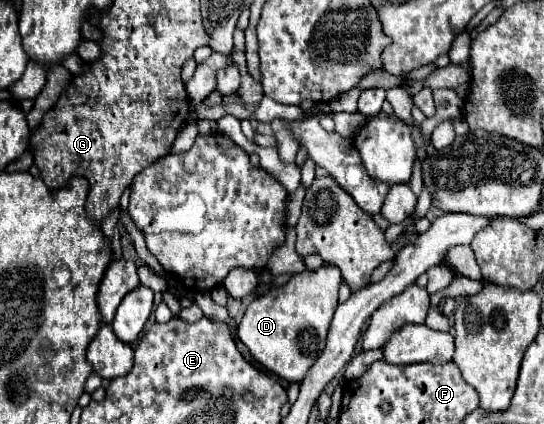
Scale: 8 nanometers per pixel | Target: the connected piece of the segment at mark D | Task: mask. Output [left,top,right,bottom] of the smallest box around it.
[239,264,341,382]

